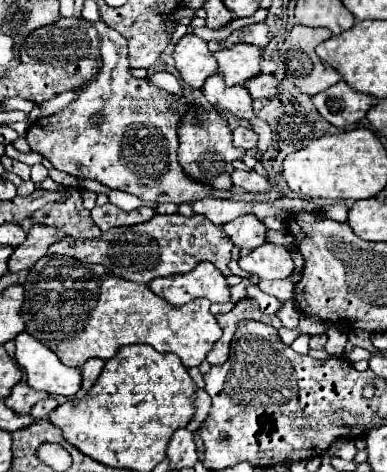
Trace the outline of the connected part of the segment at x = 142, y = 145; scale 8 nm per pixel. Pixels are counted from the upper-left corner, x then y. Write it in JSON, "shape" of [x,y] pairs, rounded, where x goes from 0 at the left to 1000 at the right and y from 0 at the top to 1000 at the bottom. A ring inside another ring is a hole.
{"shape":[[[245,44],[240,57],[261,78],[266,142],[245,172],[209,189],[199,210],[178,218],[173,231],[80,261],[65,286],[80,320],[106,324],[152,362],[204,379],[245,379],[282,400],[344,409],[375,426],[468,434],[504,430],[530,417],[607,417],[607,400],[540,405],[540,396],[525,388],[499,388],[499,379],[468,362],[468,345],[457,341],[457,265],[468,244],[437,235],[447,206],[390,180],[380,167],[354,167],[339,159],[328,91],[302,66],[282,61],[261,44]],[[240,239],[266,244],[261,265],[230,261]]]}

